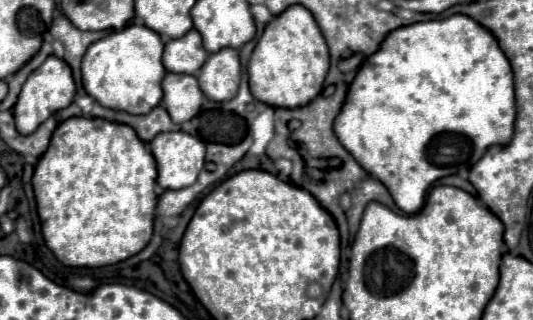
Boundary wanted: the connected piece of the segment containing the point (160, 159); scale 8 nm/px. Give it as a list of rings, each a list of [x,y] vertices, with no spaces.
[[[183,131],[161,133],[149,145],[163,189],[183,189],[197,181],[205,165],[205,145],[197,137]]]

